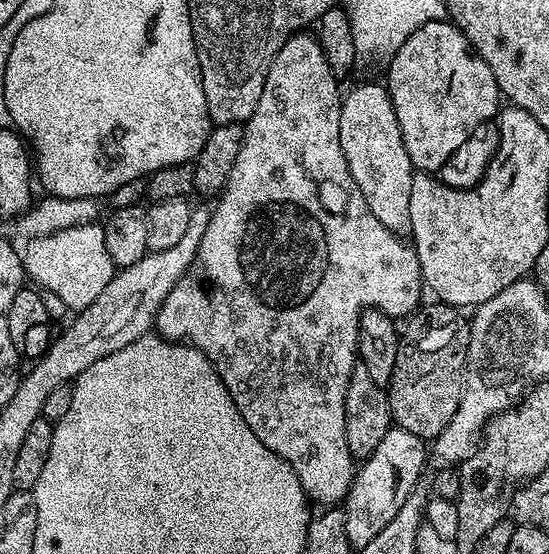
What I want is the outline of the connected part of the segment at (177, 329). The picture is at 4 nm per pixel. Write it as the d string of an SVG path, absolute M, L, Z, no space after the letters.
M312 32L294 33L279 47L271 67L267 71L267 79L263 83L263 95L259 95L259 104L244 122L245 138L239 147L239 155L235 159L235 167L231 167L231 175L225 188L216 198L207 231L203 231L203 243L199 243L197 258L179 283L163 299L163 307L157 312L156 332L166 341L185 342L194 345L215 367L221 377L221 382L227 387L239 415L263 439L275 455L279 455L299 475L299 487L303 487L310 502L321 504L321 507L333 507L344 502L353 486L355 459L347 447L345 434L345 396L351 371L359 364L357 356L357 324L362 313L367 309L378 309L394 319L408 318L422 304L423 282L421 268L417 258L417 250L408 240L383 227L375 215L371 215L371 207L367 207L367 199L363 199L363 191L355 183L351 171L347 167L347 159L343 159L343 147L339 143L339 111L341 110L342 94L337 93L339 78L331 71L331 63L327 63L327 55L323 55L323 47L317 42Z

